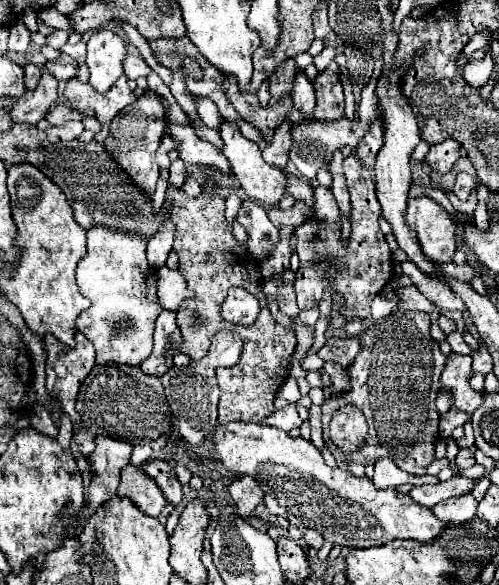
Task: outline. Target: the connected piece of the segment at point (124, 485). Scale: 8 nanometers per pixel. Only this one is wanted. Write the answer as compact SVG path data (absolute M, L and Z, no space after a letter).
M130 464L122 470L122 482L118 486L118 494L132 498L132 502L136 502L140 510L156 518L168 504L160 486L156 486L156 482L152 482L152 478L144 474L140 468L134 468Z

